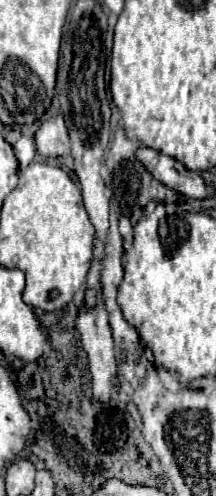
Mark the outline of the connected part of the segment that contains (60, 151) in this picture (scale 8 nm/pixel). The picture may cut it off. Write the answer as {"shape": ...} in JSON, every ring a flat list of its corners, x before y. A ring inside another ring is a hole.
{"shape":[[60,114,42,120,38,132,34,134,36,148,46,158,60,158,70,152,70,138,64,118]]}

